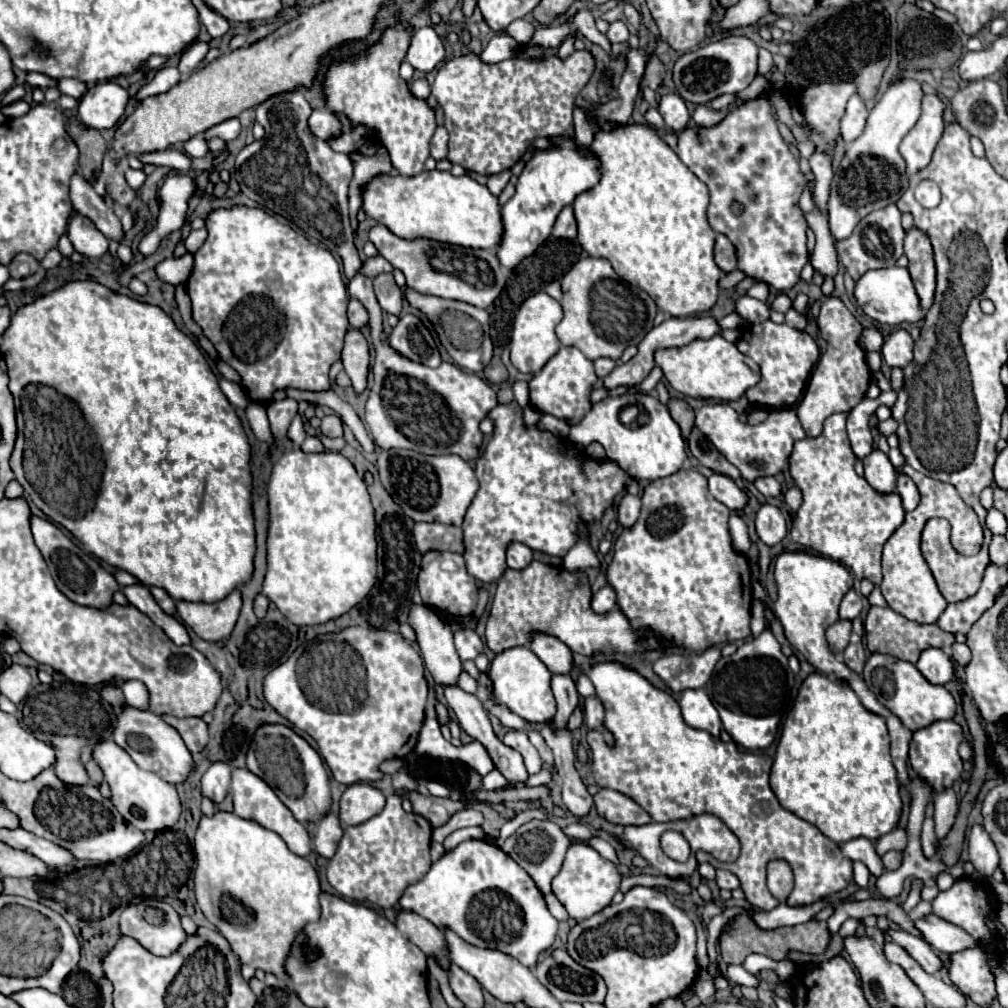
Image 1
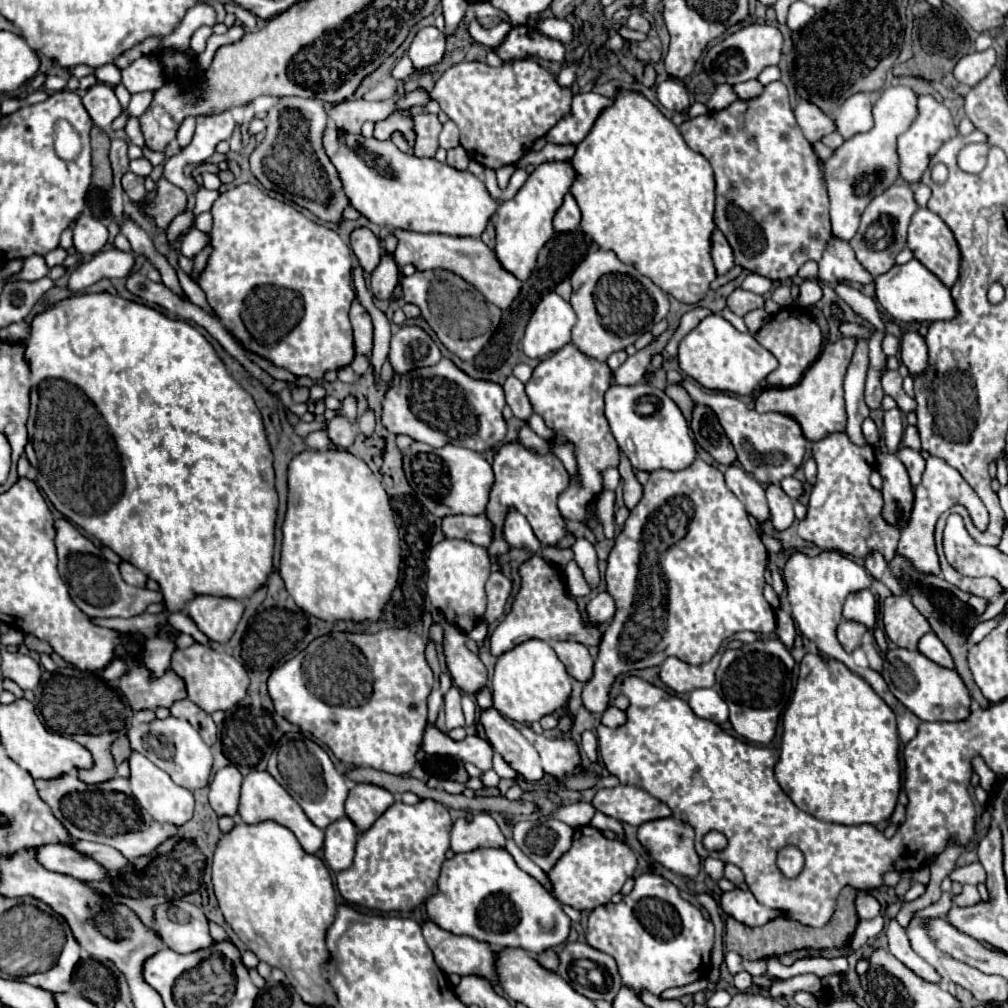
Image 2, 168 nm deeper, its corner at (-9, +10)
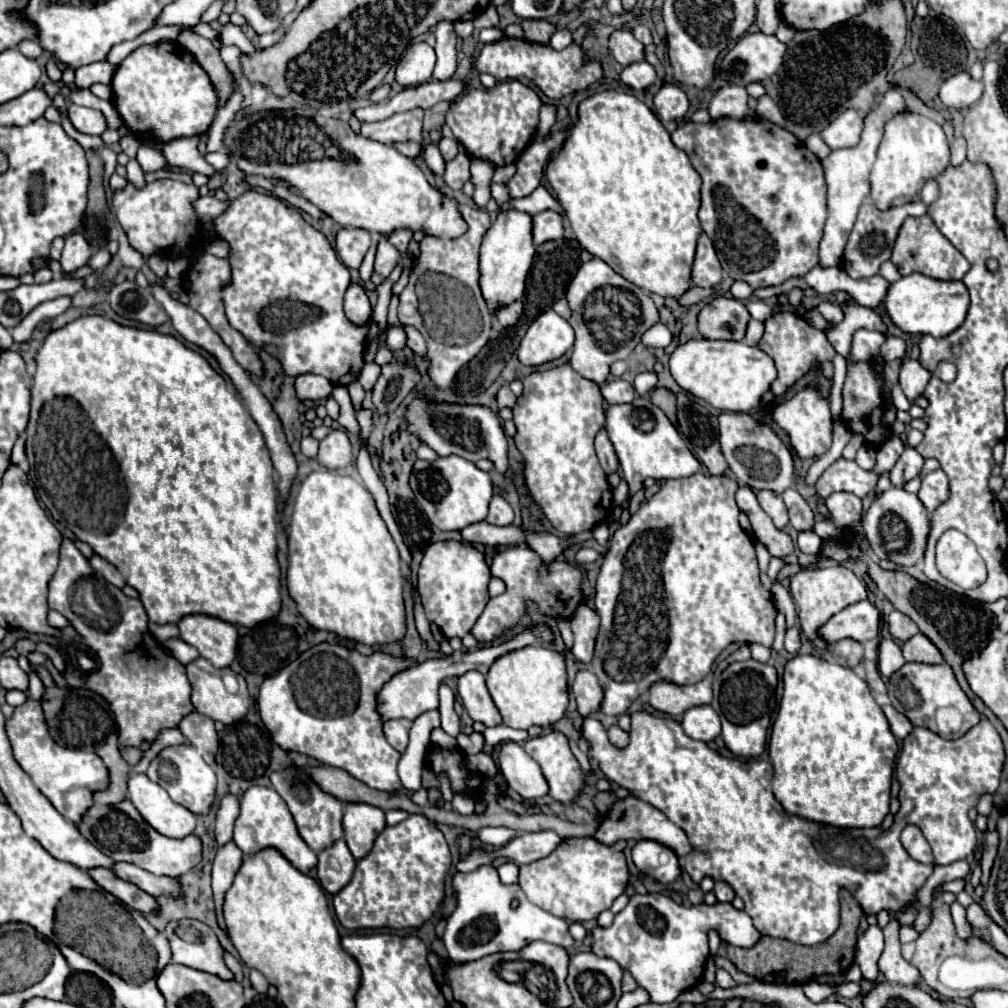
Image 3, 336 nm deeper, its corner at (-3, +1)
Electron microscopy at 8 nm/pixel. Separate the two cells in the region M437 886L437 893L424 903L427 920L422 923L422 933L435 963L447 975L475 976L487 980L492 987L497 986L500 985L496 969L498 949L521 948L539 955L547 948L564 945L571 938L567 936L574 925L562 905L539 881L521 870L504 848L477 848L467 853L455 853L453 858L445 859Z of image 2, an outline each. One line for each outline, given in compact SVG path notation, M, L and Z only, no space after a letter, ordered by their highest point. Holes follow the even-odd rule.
M477 848L477 850L472 850L467 853L455 853L453 858L448 860L445 859L445 862L441 867L439 879L437 880L437 886L437 893L424 903L424 913L426 914L427 919L431 919L431 921L435 922L439 928L443 928L443 930L447 930L447 932L451 932L451 934L456 934L456 936L471 936L471 938L476 938L482 942L488 942L490 946L497 950L502 948L521 948L533 955L539 955L543 950L547 950L547 948L558 948L560 945L569 942L571 938L567 938L567 936L569 936L569 930L571 930L571 927L574 928L574 925L572 920L569 919L569 916L563 911L562 905L551 897L550 891L546 890L539 881L535 880L535 878L530 874L527 874L527 872L521 870L515 863L515 860L513 860L513 857L511 857L511 854L504 848Z
M431 919L422 923L422 933L425 943L434 956L435 963L445 974L457 974L461 977L475 976L487 980L492 987L500 985L496 969L498 951L488 942L482 942L476 938L471 938L471 936L451 934L447 930L439 928Z

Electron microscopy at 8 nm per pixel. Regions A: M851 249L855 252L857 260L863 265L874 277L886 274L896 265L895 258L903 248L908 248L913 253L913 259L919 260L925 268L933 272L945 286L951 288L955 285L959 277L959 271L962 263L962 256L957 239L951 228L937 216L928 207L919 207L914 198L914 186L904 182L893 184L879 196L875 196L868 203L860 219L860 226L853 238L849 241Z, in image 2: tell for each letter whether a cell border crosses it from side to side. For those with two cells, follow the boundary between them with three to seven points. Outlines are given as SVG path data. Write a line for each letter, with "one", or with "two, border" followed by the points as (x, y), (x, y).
A: two, border (920, 207), (910, 217), (905, 239), (906, 246)

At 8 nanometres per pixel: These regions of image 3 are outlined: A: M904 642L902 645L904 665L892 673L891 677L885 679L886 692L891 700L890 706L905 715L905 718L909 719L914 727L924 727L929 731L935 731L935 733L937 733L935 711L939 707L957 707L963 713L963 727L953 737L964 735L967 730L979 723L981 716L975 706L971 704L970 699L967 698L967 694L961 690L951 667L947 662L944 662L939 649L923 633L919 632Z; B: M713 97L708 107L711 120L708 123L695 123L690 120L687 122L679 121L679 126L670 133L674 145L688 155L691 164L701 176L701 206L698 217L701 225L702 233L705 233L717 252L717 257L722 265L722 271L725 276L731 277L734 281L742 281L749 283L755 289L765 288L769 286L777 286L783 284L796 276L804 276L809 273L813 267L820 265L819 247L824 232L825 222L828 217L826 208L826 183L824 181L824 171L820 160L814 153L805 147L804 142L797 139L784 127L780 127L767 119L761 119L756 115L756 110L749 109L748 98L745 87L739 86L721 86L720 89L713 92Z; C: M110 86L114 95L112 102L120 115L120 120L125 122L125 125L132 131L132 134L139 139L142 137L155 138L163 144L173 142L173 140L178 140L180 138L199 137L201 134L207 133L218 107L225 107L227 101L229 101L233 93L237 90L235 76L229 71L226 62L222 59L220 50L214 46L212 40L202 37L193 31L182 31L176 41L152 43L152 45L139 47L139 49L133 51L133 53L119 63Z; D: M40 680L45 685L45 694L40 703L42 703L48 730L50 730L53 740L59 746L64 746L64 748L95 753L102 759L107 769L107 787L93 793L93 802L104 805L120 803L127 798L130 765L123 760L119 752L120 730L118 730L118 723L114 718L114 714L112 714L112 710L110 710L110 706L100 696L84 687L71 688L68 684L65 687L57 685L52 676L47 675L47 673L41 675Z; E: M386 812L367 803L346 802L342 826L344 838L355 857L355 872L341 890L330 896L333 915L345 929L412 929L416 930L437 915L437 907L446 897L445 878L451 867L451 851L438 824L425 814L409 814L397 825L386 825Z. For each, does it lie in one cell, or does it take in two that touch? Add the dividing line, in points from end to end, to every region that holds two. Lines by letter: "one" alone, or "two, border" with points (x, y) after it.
A: two, border (905, 662), (915, 661), (927, 664), (944, 662)
B: two, border (757, 116), (752, 118), (724, 116), (711, 120)
C: two, border (175, 41), (184, 46), (204, 70), (217, 95), (218, 106)
D: one
E: two, border (386, 825), (376, 835), (370, 849), (356, 860)

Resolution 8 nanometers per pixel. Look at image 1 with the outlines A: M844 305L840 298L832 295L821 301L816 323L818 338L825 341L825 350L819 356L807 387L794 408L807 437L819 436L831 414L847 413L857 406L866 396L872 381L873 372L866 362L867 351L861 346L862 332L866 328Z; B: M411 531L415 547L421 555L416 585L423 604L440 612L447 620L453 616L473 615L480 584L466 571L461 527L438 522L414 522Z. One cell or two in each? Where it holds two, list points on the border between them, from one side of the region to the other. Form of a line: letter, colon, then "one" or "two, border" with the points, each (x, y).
A: one
B: two, border (461, 553), (431, 550), (421, 555)

